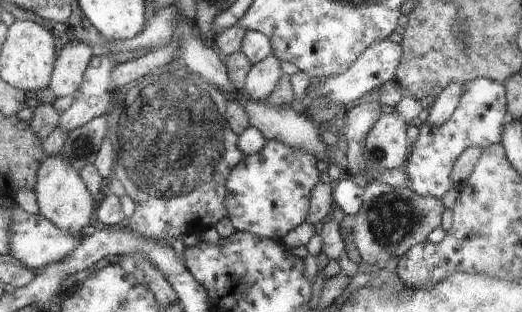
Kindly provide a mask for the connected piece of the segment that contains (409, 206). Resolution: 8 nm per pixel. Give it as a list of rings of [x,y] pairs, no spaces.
[[[382,182],[364,184],[361,201],[361,208],[355,214],[355,220],[351,226],[353,230],[349,240],[355,243],[363,261],[369,264],[377,262],[380,268],[384,268],[392,258],[401,259],[409,248],[425,243],[428,235],[441,225],[442,215],[446,210],[442,200],[430,196],[418,196],[411,187],[396,188]]]

